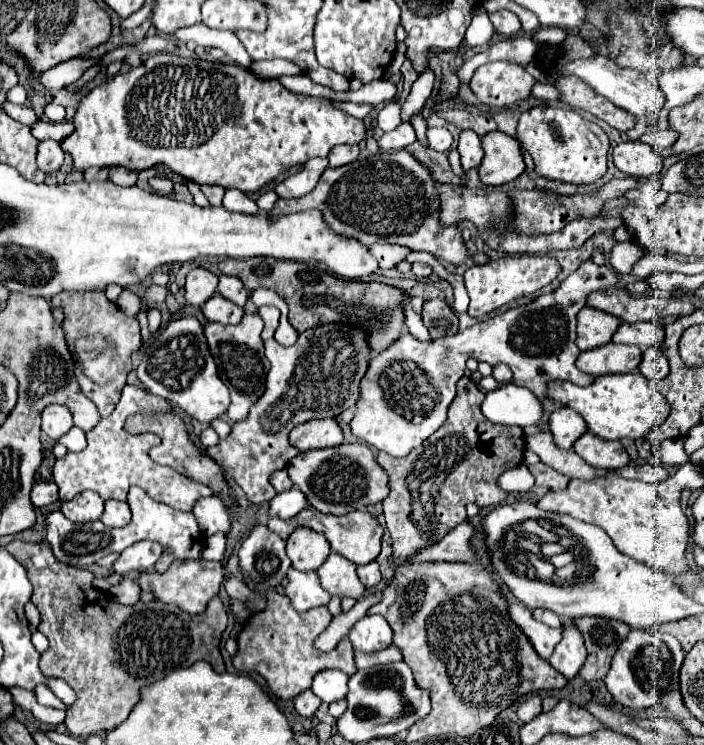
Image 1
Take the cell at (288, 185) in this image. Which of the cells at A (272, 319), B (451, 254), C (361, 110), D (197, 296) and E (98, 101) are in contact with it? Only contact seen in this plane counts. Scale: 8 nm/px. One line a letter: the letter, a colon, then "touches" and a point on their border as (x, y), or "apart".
A: apart
B: touches (317, 181)
C: apart
D: apart
E: touches (315, 157)

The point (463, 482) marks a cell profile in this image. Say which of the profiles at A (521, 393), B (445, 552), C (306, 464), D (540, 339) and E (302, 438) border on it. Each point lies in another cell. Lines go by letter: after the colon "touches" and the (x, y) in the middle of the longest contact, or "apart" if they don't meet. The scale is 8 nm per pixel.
A: touches (493, 421)
B: touches (435, 541)
C: touches (386, 473)
D: touches (432, 434)
E: apart

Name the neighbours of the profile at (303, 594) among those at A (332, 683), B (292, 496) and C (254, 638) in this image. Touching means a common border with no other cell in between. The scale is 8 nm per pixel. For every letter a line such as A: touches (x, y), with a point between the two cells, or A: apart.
A: apart
B: apart
C: touches (297, 609)

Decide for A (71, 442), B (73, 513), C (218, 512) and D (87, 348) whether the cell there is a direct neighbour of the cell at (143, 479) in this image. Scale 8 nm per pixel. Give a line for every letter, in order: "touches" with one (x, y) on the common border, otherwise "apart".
A: touches (81, 449)
B: touches (85, 491)
C: touches (201, 497)
D: touches (118, 401)

